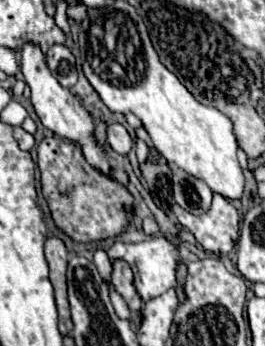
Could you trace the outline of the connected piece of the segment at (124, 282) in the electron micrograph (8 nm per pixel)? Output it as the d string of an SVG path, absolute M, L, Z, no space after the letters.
M116 261L114 263L114 271L112 271L112 285L116 287L116 291L128 301L130 311L134 313L134 321L138 321L138 309L142 305L136 289L132 289L132 271L128 269L128 265L124 265L124 261Z

